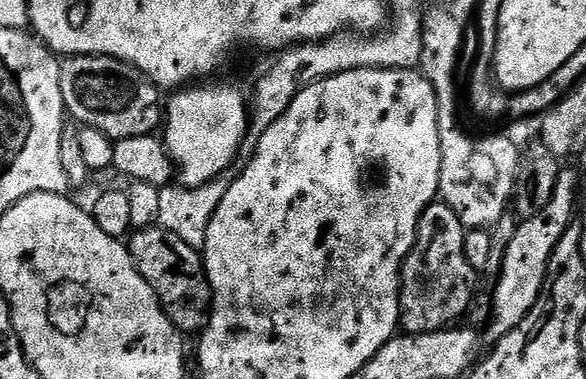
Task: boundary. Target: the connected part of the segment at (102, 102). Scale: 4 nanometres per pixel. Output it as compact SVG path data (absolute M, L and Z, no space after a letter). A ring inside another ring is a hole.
M71 55L66 58L62 62L61 65L61 93L63 95L63 107L64 110L68 114L71 113L73 116L79 120L78 124L80 126L88 125L89 127L93 127L104 133L105 135L109 135L111 140L116 142L120 141L121 139L129 139L130 137L149 137L152 136L156 132L155 128L160 128L161 122L164 120L165 113L164 110L161 108L159 109L159 96L161 96L161 90L158 85L155 85L152 81L148 79L144 75L140 69L134 69L132 65L126 65L123 61L118 61L117 59L113 59L112 57L92 57L90 55Z

